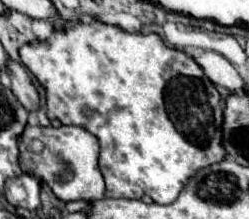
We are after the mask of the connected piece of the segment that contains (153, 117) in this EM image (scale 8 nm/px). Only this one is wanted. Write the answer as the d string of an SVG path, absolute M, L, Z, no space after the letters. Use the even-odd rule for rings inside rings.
M78 20L74 24L66 24L64 30L54 30L48 40L34 40L30 44L20 46L22 64L36 76L40 86L46 90L46 114L50 120L60 120L64 126L80 126L94 134L100 140L100 170L106 180L106 196L108 198L142 198L148 194L154 202L174 202L188 182L188 178L214 162L224 160L226 152L220 142L210 142L208 148L200 148L190 144L170 120L164 106L164 88L166 82L178 74L190 74L192 78L202 78L206 86L206 94L212 100L214 86L204 78L200 66L196 66L194 58L184 54L182 50L168 48L164 40L150 32L128 32L120 26L112 26L100 20ZM82 106L90 106L94 110L92 118L82 114Z

